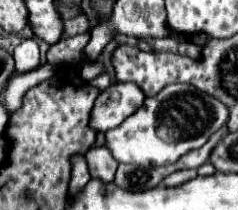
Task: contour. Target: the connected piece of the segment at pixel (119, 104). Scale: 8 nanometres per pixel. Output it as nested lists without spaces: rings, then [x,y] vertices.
[[[110,84],[94,102],[90,112],[90,128],[96,132],[106,132],[116,128],[138,110],[144,102],[144,92],[136,84]]]

